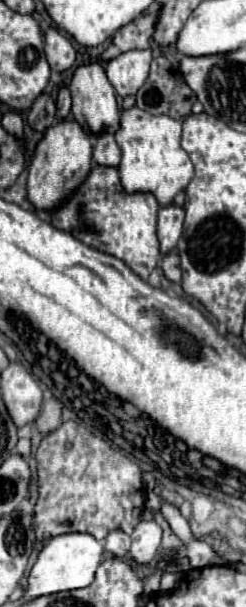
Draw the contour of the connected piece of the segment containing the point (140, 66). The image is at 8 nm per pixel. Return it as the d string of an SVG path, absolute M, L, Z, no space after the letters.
M134 50L124 52L122 56L116 56L106 64L106 74L110 84L114 86L116 94L128 96L136 94L138 88L146 82L148 70L152 62L150 50Z

